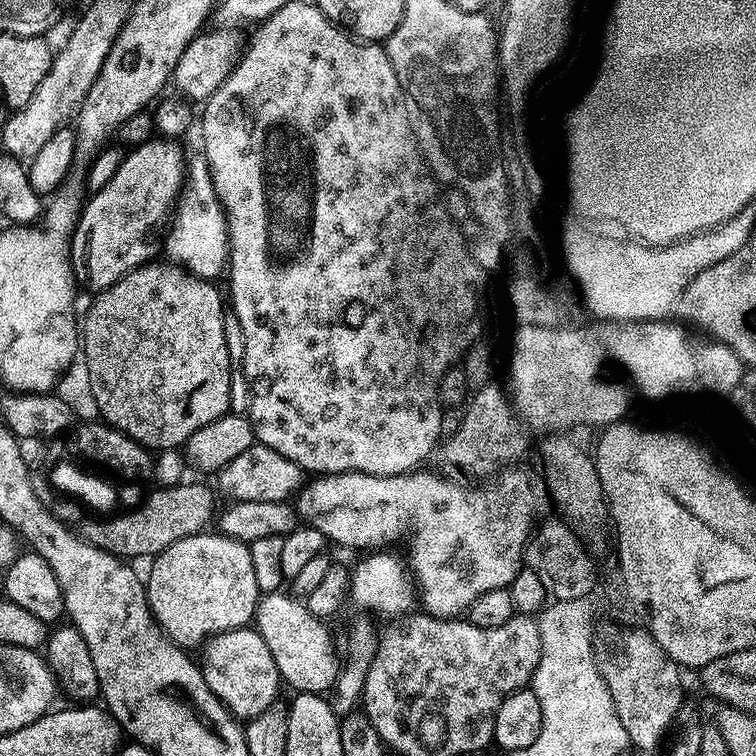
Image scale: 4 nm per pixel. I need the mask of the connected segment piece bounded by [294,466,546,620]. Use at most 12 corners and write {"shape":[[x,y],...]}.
{"shape":[[423,472],[320,474],[294,512],[325,541],[403,532],[427,615],[507,588],[543,475],[485,492]]}

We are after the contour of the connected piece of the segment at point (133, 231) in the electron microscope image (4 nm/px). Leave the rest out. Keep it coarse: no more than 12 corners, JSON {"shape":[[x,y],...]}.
{"shape":[[168,138],[135,145],[87,197],[72,275],[100,292],[153,259],[183,183]]}

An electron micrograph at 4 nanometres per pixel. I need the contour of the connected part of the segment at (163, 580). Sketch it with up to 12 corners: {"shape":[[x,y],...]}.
{"shape":[[205,530],[146,572],[148,609],[183,650],[253,623],[250,550]]}

